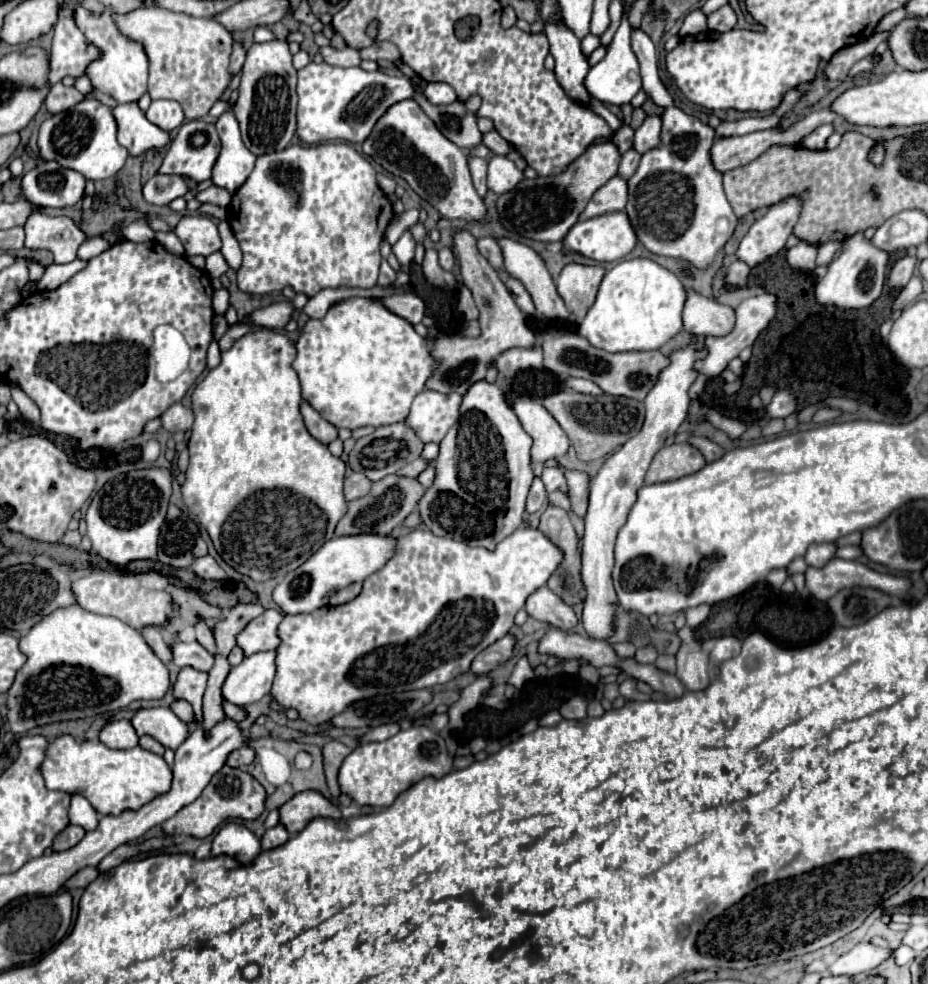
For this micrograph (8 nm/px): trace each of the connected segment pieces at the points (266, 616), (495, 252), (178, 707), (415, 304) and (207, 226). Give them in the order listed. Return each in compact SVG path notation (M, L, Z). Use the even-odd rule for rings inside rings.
M264 610L258 618L254 618L240 634L236 644L242 648L244 656L252 656L256 652L276 650L280 640L276 634L278 624L282 622L282 614L278 610Z
M478 238L478 250L496 270L502 270L502 254L500 254L500 246L494 238Z
M176 700L172 706L172 712L180 718L180 720L184 720L184 722L188 722L188 720L192 720L192 716L194 716L194 712L192 712L192 706L190 704L186 704L184 700Z
M406 292L406 294L394 294L388 298L382 298L382 302L398 316L406 318L412 324L420 324L426 312L426 304L424 300L414 294L414 292Z
M184 216L174 232L184 244L188 258L210 256L220 250L218 226L208 216Z

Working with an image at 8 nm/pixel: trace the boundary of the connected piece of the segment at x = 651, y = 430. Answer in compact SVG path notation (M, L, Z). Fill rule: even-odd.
M694 342L686 348L674 350L670 354L670 366L662 370L658 382L648 392L644 404L646 404L646 420L638 436L630 438L618 452L608 456L598 470L598 474L590 482L590 500L588 500L588 512L586 512L586 530L582 538L582 582L586 588L586 600L582 608L582 624L590 638L596 640L608 640L614 634L616 624L616 610L618 610L618 598L612 586L612 568L614 568L614 540L622 524L626 522L626 516L630 514L630 508L634 506L638 488L644 486L644 474L654 458L654 454L666 444L668 436L672 436L680 424L688 416L688 388L696 380L698 372L694 370L694 362L702 358L706 352L700 342Z

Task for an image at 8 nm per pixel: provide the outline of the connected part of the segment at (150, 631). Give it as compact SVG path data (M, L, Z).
M154 626L140 628L140 632L142 632L142 636L146 638L148 646L156 652L156 656L158 656L166 666L170 666L170 664L172 664L172 656L170 656L170 648L168 648L162 632L160 632L158 628L154 628Z

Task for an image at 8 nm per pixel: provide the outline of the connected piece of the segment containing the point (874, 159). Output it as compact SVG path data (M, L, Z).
M876 140L870 154L868 154L868 160L874 164L874 166L882 166L886 158L886 148L884 148L884 140Z

